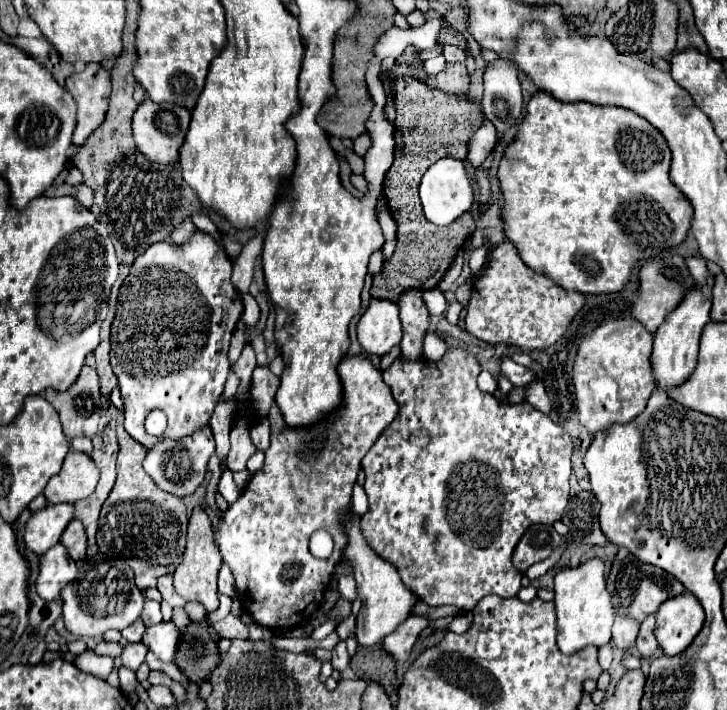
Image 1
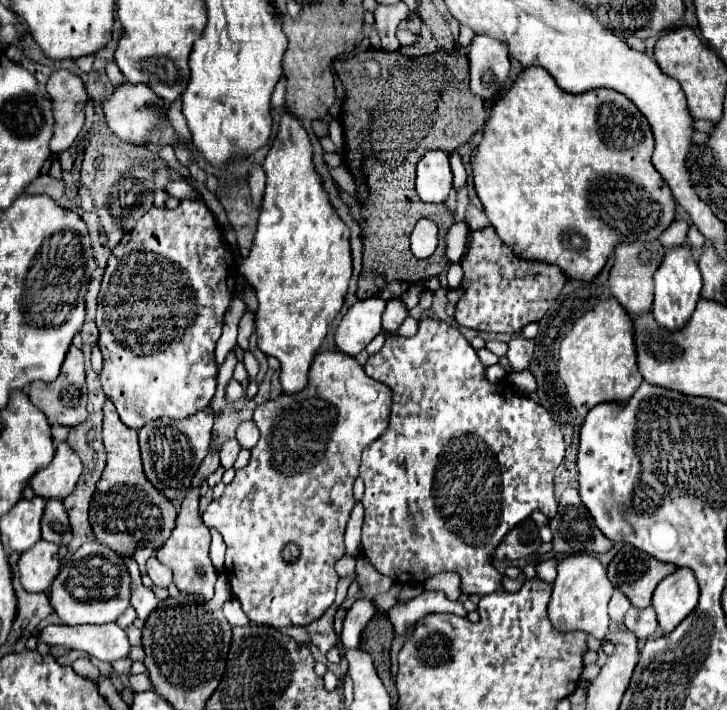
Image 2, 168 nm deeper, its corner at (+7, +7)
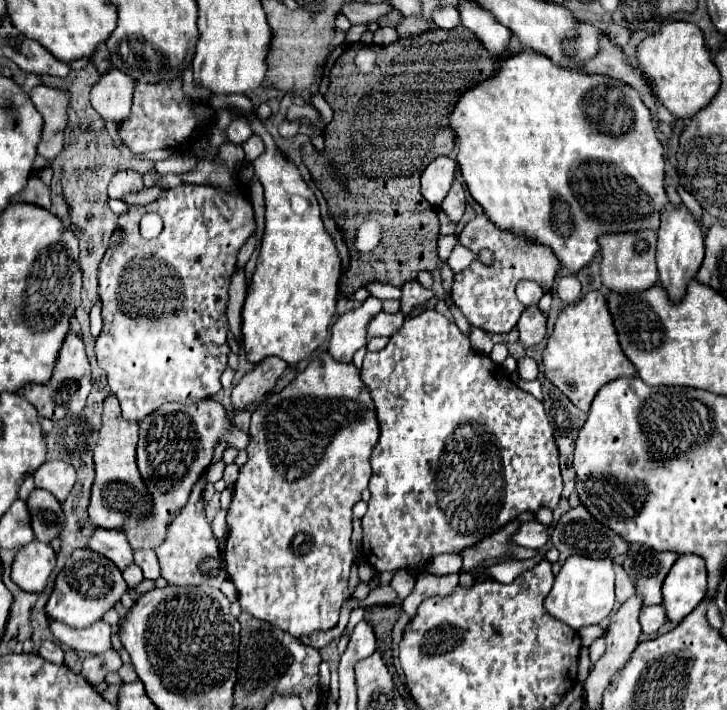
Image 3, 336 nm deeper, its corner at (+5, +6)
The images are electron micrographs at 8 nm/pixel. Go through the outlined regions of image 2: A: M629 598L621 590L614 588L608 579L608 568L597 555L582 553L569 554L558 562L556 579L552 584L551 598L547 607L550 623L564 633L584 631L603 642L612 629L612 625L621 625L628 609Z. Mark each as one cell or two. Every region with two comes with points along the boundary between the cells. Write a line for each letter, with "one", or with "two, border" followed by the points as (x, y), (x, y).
A: two, border (614, 588), (607, 603), (607, 613), (611, 625)

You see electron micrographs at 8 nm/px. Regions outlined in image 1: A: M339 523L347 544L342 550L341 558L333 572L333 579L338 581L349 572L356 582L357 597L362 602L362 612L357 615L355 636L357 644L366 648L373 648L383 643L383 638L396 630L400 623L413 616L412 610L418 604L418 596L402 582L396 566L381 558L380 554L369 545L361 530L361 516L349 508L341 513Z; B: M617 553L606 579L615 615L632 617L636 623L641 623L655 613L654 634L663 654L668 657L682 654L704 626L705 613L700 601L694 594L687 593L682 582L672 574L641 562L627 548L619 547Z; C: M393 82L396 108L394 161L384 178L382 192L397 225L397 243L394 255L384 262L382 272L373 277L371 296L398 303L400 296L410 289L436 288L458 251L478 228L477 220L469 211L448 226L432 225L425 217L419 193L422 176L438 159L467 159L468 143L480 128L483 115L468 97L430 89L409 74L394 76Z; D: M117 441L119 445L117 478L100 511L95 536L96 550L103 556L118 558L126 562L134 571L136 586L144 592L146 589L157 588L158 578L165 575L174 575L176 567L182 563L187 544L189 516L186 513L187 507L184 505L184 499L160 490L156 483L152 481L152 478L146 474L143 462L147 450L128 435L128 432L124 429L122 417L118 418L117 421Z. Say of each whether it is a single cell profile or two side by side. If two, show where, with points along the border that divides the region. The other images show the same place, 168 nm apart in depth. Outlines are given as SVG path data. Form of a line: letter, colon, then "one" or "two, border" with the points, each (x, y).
A: one
B: two, border (685, 593), (668, 598), (655, 613)
C: one
D: one

